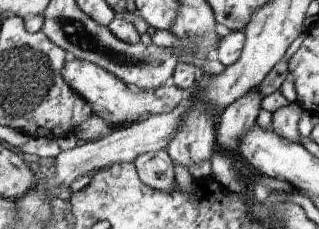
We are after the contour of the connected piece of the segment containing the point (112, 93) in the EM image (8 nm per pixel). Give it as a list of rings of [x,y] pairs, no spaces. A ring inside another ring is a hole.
[[[68,57],[64,77],[71,90],[81,94],[94,107],[95,115],[114,128],[139,123],[150,115],[170,113],[185,100],[185,91],[172,82],[153,90],[131,88],[114,74],[107,73],[105,69],[81,59]]]

